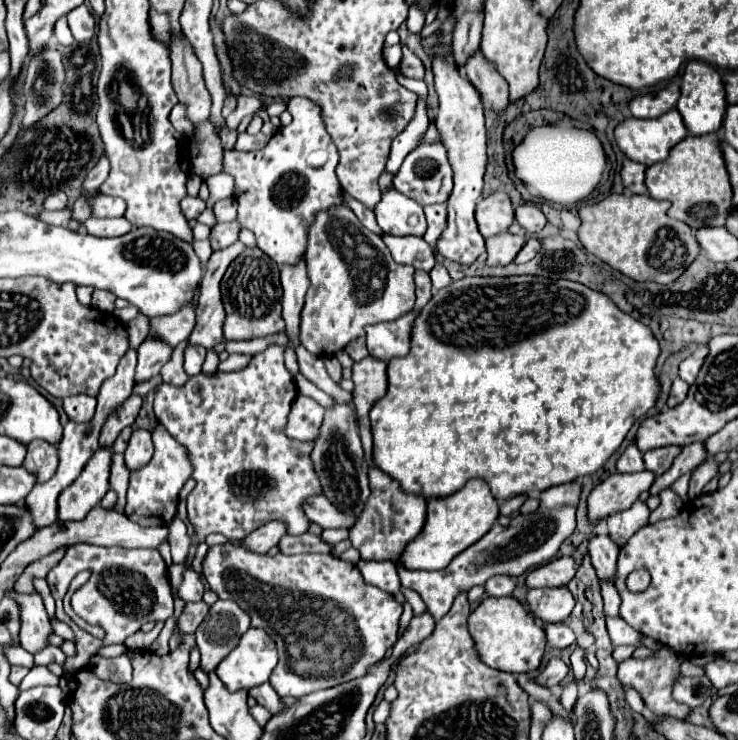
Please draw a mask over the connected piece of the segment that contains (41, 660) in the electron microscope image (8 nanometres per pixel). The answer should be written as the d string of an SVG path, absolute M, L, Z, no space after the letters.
M46 647L40 653L36 653L34 659L36 659L36 665L50 665L50 663L64 665L66 663L66 655L62 653L60 647Z

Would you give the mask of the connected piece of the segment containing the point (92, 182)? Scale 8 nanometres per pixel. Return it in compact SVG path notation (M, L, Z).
M100 157L98 165L86 175L84 179L84 191L98 191L100 185L106 181L108 177L108 171L110 171L110 163L106 157Z

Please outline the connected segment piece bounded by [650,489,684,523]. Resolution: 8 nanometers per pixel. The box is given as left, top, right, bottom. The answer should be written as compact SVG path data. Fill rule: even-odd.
M664 489L660 493L660 507L656 511L652 511L650 523L656 523L656 521L668 519L668 517L676 517L682 507L684 507L684 503L680 501L680 497L672 489Z

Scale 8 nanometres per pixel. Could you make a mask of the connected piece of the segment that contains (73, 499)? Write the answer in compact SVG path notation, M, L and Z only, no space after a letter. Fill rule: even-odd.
M98 449L82 475L58 497L60 521L82 521L108 491L110 449Z

